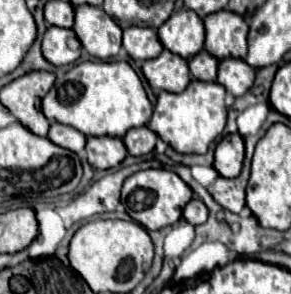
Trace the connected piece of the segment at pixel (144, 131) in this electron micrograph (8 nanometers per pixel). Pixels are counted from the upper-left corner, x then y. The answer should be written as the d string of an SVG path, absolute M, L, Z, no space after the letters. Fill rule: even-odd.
M139 127L139 129L127 131L127 135L123 137L123 143L125 143L129 155L141 157L141 155L147 155L155 149L157 135L149 127Z

